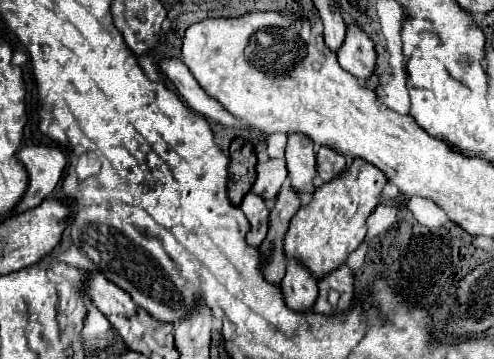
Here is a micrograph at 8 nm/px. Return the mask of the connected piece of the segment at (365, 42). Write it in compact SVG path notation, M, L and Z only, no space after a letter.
M350 26L346 32L346 42L338 50L338 62L358 80L368 80L374 74L376 50L372 40L358 26Z

